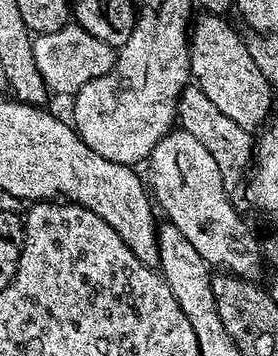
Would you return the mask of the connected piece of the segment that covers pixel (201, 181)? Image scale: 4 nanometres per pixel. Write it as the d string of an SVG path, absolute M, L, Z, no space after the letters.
M173 129L170 130L168 135L165 135L161 140L159 140L159 142L157 142L155 149L149 155L147 160L147 167L150 167L150 169L153 170L154 188L152 187L152 190L155 192L155 199L159 204L159 207L159 202L161 202L162 209L165 210L167 214L169 214L166 215L168 222L174 223L174 225L176 225L176 227L179 228L180 231L182 231L182 233L187 237L187 241L191 241L191 245L195 245L195 249L200 253L200 255L203 256L205 262L210 265L216 265L216 263L218 263L218 265L221 266L218 268L224 269L226 272L242 277L256 276L256 271L261 267L261 243L256 239L255 236L253 236L252 229L249 228L243 220L241 220L241 215L239 212L237 212L236 205L233 204L231 200L229 200L229 195L227 192L225 192L225 179L223 176L221 176L221 170L223 170L222 164L217 163L215 161L215 157L211 157L211 153L208 151L208 149L205 148L204 145L202 145L191 132L184 129Z

